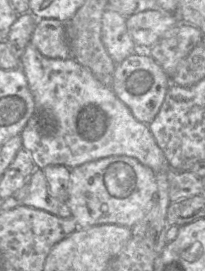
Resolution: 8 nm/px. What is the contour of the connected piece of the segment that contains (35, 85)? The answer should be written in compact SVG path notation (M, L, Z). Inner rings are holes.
M30 42L20 58L34 99L34 111L21 132L22 148L29 151L36 168L62 165L69 169L110 156L128 156L149 167L155 174L169 173L170 165L157 145L149 125L137 121L129 108L116 96L112 88L103 85L84 66L73 58L44 57Z

